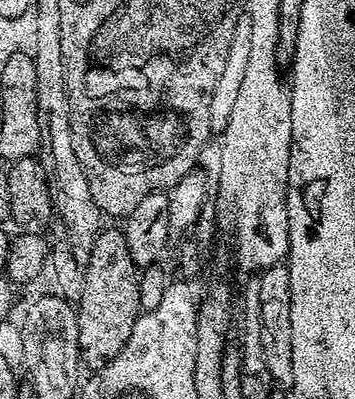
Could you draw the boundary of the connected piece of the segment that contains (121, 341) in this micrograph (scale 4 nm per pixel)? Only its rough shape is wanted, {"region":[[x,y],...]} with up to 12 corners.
{"region":[[124,229],[93,242],[77,297],[82,359],[108,364],[141,315]]}

